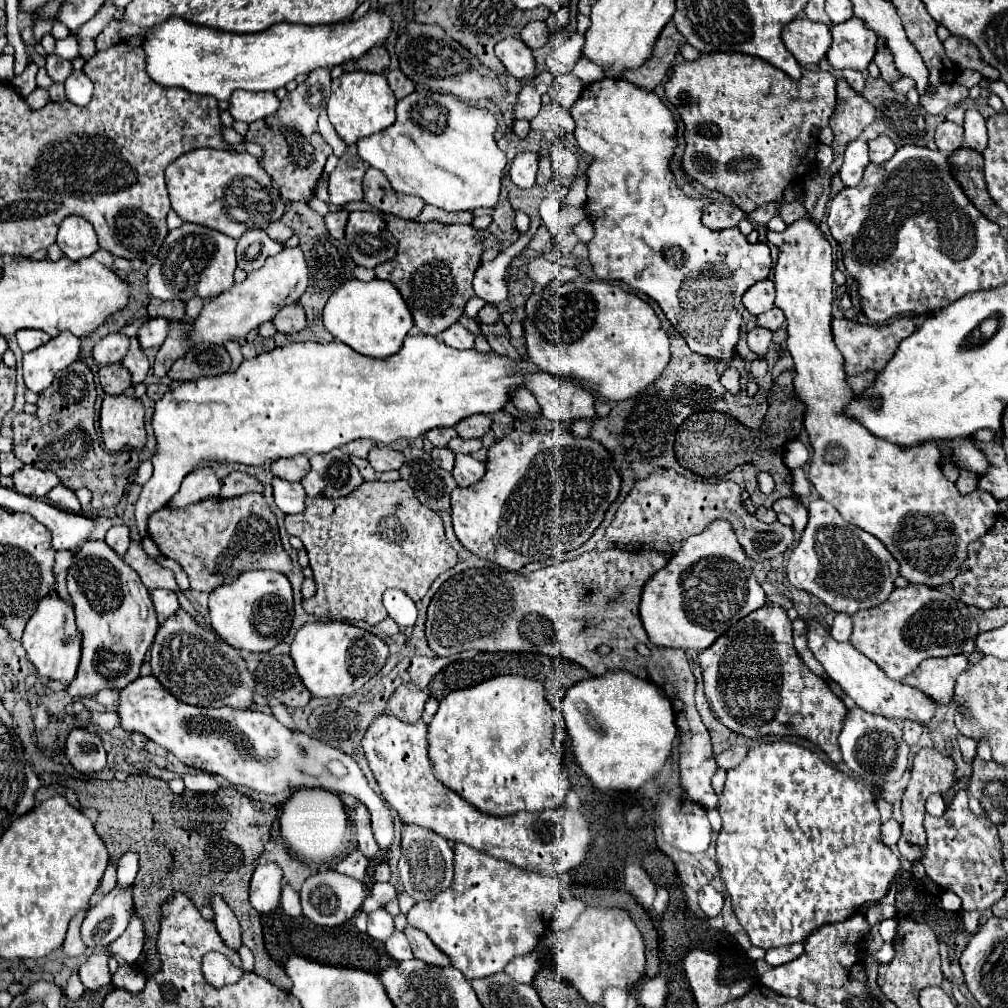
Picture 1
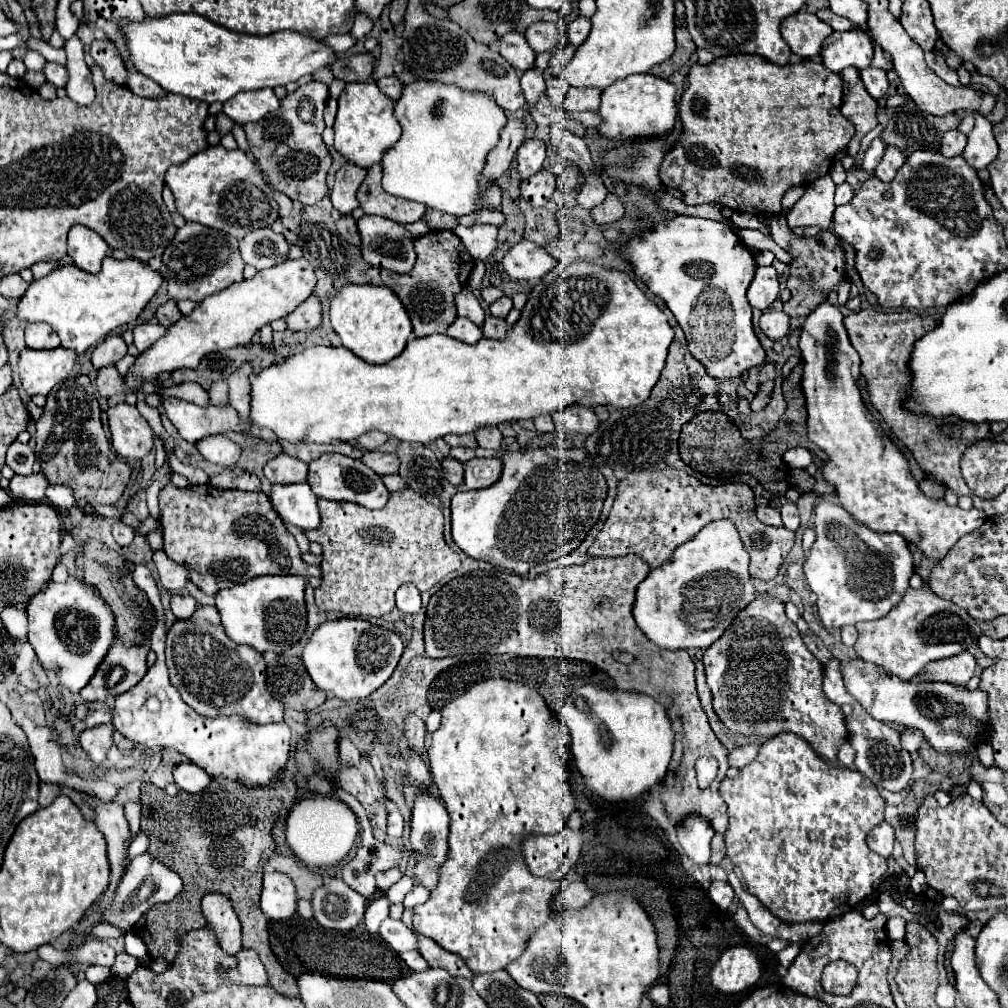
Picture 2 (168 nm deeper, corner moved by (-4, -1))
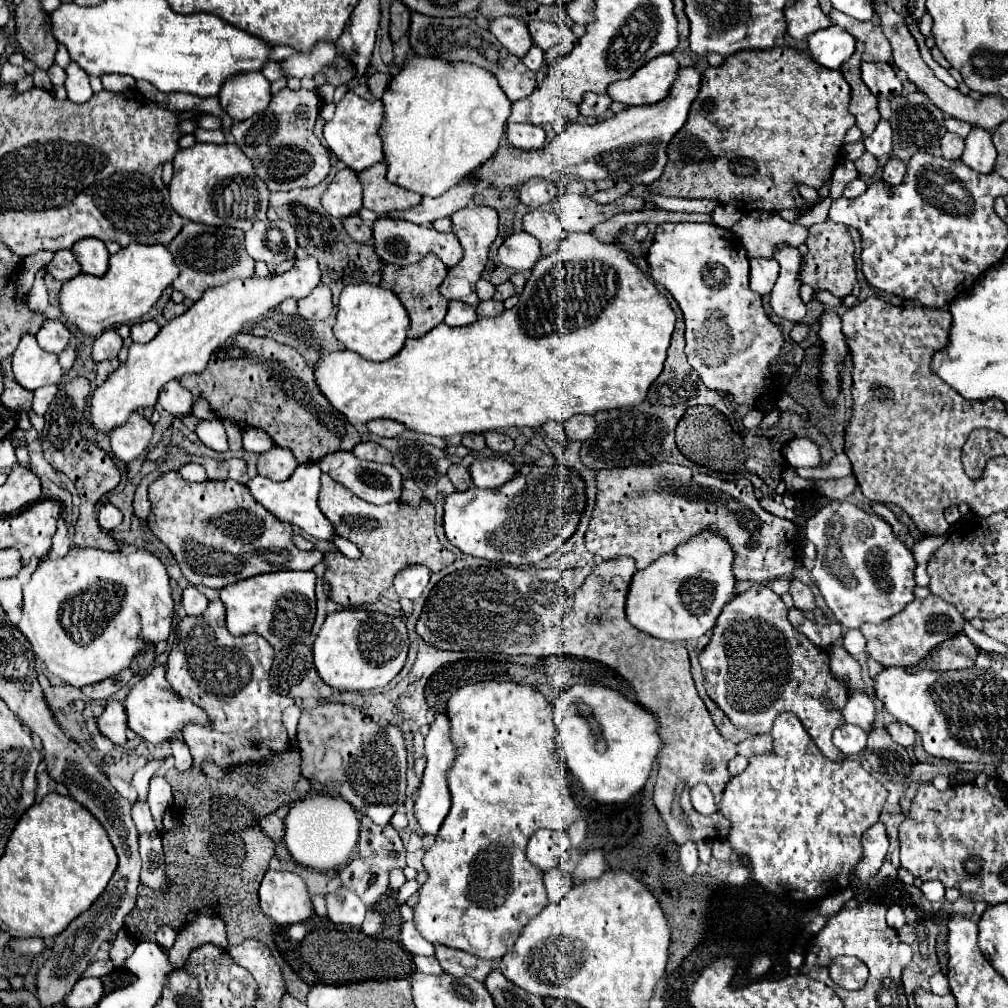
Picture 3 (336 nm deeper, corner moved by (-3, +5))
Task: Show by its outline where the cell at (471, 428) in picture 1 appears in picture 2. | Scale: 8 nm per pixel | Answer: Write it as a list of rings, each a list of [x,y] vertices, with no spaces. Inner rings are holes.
[[[483,427],[475,433],[475,437],[477,437],[479,447],[483,447],[483,449],[499,449],[501,441],[503,441],[503,435],[497,427]]]

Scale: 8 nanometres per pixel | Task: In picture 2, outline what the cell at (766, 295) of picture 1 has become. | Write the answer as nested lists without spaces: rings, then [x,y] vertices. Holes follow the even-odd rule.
[[[757,267],[755,277],[749,285],[747,299],[755,309],[769,309],[779,297],[779,281],[773,267]]]

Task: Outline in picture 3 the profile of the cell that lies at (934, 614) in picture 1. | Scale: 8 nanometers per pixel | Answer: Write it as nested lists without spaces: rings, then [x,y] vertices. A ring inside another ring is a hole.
[[[930,595],[926,599],[914,599],[910,601],[896,617],[890,617],[888,621],[880,625],[864,623],[860,625],[860,633],[866,637],[866,653],[876,659],[880,665],[890,667],[914,667],[918,665],[936,645],[942,645],[944,641],[960,635],[964,631],[964,617],[960,611],[946,603],[944,599]]]

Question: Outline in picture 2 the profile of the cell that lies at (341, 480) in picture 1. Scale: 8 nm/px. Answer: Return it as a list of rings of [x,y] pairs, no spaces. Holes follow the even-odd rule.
[[[327,453],[309,463],[309,485],[317,497],[331,501],[351,501],[367,509],[381,509],[389,501],[389,489],[385,487],[383,479],[359,459],[351,459],[341,453]]]

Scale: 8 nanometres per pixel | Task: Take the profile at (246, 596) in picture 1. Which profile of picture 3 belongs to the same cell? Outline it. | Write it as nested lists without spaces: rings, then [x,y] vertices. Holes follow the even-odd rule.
[[[276,571],[256,575],[220,589],[220,599],[226,607],[226,627],[232,635],[256,633],[274,649],[302,643],[312,629],[316,615],[314,597],[316,575],[312,571]]]

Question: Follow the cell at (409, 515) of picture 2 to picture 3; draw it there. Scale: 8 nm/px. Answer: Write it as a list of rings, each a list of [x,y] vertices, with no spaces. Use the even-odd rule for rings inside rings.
[[[322,475],[318,505],[332,523],[334,531],[340,537],[352,541],[362,553],[358,559],[348,559],[340,551],[324,553],[326,573],[322,581],[328,585],[328,599],[340,603],[342,607],[376,603],[378,597],[384,595],[388,587],[392,587],[394,577],[408,565],[424,565],[432,573],[438,573],[456,559],[456,555],[442,547],[436,537],[436,509],[428,499],[424,499],[420,505],[410,505],[404,501],[372,505],[352,495],[342,485],[336,485],[332,477]]]

